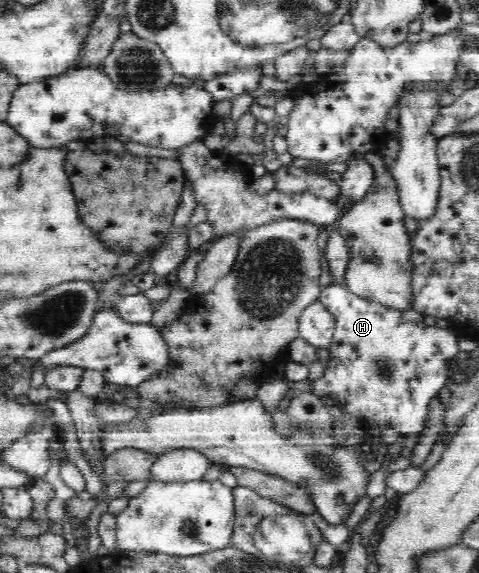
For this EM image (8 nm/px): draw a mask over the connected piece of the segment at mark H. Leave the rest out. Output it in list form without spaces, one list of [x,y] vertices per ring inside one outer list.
[[[334,283],[323,288],[319,301],[322,306],[328,308],[336,317],[336,332],[329,348],[329,354],[331,355],[329,366],[325,369],[325,374],[320,380],[312,381],[313,390],[311,392],[316,395],[332,394],[336,398],[336,402],[342,402],[342,406],[339,407],[342,413],[351,414],[360,420],[366,421],[367,426],[374,426],[376,424],[376,426],[383,426],[383,428],[392,427],[392,430],[396,430],[402,438],[417,436],[418,440],[420,440],[427,425],[432,401],[438,398],[438,392],[442,388],[448,387],[448,382],[452,380],[452,374],[455,373],[456,368],[458,368],[463,358],[463,354],[458,347],[458,337],[453,334],[451,327],[448,324],[442,323],[435,327],[428,327],[424,323],[424,315],[417,310],[411,311],[406,315],[394,314],[394,311],[383,310],[377,303],[366,302],[366,300],[354,295],[347,288],[344,289],[344,287],[340,287],[340,285]]]

